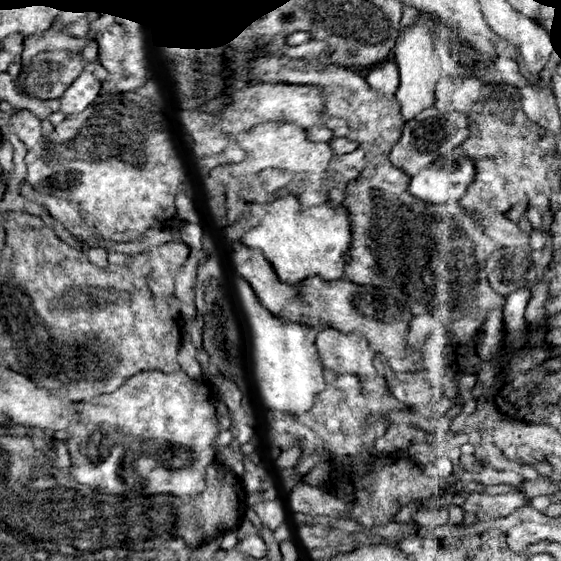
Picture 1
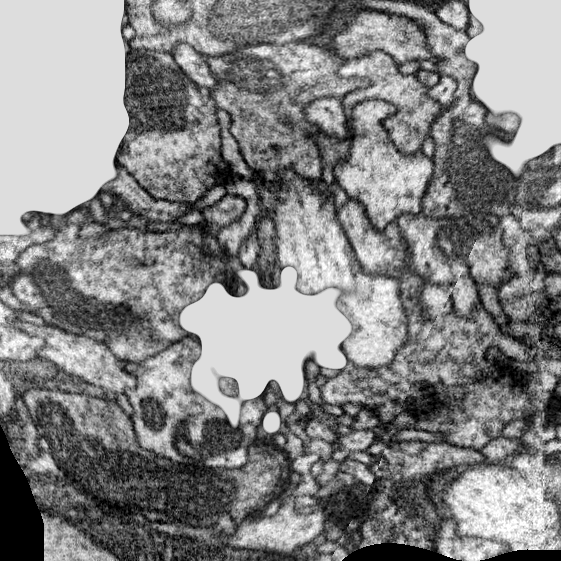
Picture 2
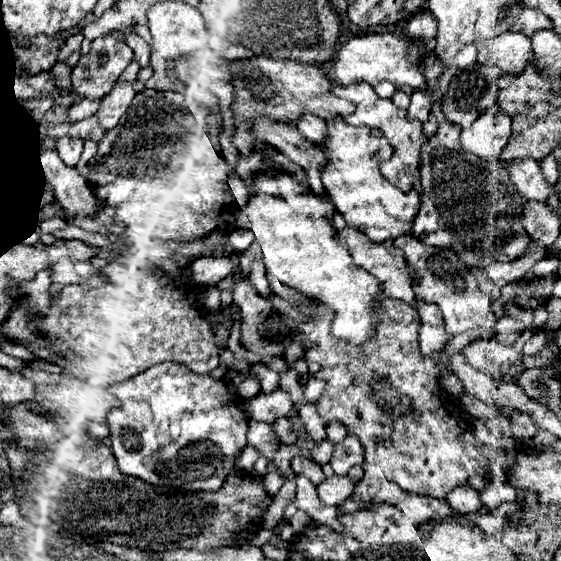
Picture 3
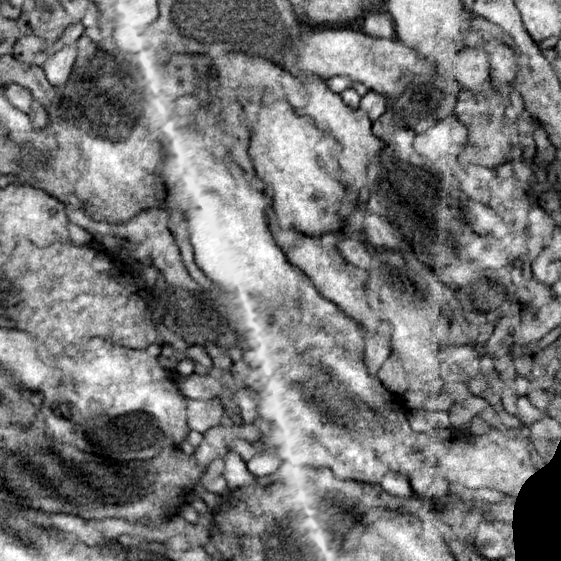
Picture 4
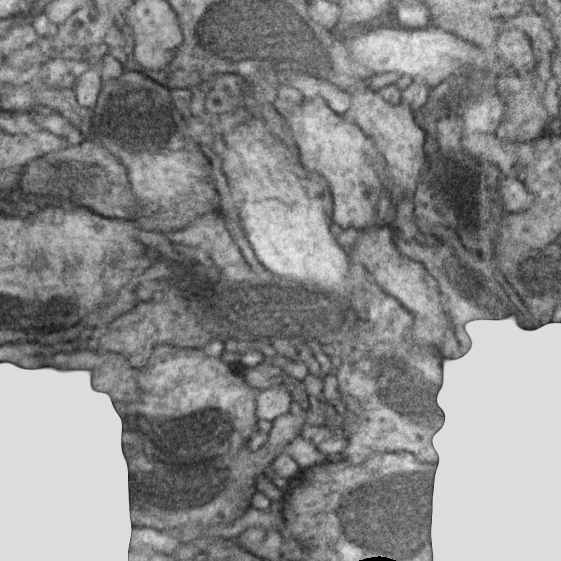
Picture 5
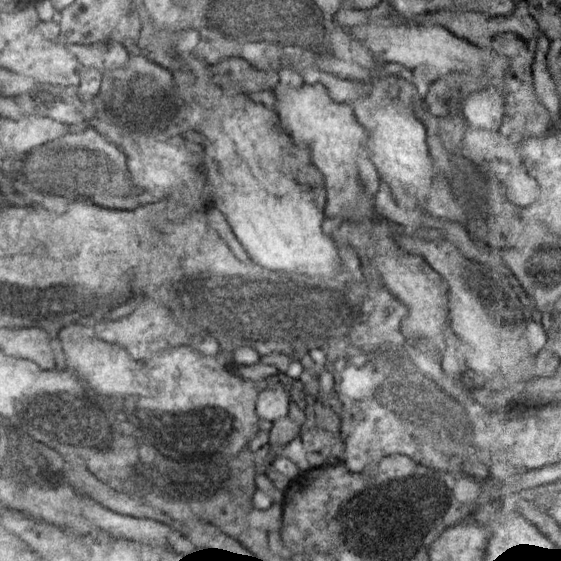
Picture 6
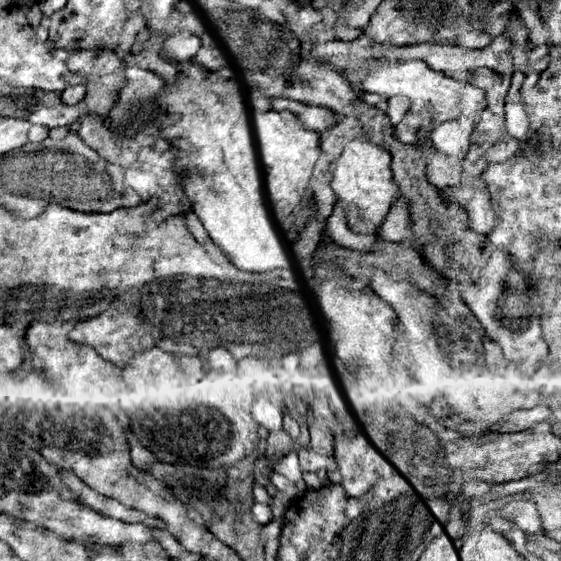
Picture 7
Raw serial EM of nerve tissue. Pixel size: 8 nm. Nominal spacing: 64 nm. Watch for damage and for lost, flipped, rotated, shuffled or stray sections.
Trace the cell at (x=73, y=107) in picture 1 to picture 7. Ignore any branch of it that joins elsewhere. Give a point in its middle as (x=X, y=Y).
(x=73, y=95)

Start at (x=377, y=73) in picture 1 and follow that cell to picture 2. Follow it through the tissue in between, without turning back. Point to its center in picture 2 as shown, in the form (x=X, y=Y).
(x=454, y=12)

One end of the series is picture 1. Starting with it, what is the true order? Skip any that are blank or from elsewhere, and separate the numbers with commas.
1, 2, 3, 4, 5, 6, 7

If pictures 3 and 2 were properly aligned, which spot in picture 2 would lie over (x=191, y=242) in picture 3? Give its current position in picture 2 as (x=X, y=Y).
(x=204, y=203)

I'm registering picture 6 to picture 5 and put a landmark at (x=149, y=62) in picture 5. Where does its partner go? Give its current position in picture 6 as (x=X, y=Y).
(x=155, y=45)

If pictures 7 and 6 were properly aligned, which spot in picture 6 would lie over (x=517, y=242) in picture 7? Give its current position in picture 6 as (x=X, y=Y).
(x=553, y=211)

